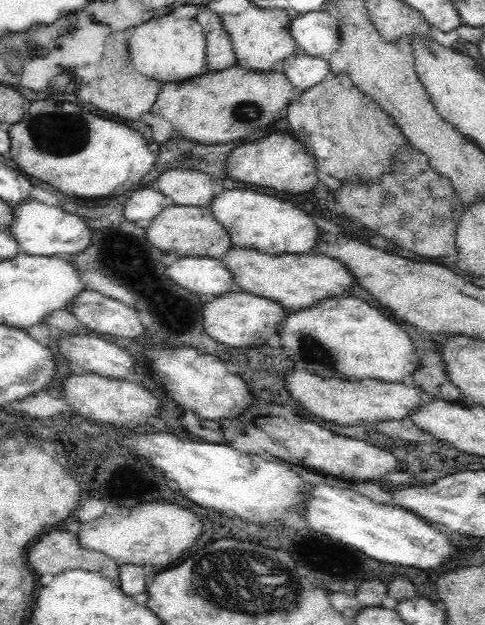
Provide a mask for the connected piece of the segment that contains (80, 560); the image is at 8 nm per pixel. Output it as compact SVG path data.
M53 530L41 537L27 553L27 559L39 575L59 575L68 569L82 569L89 572L104 572L107 556L103 552L83 549L75 532Z

